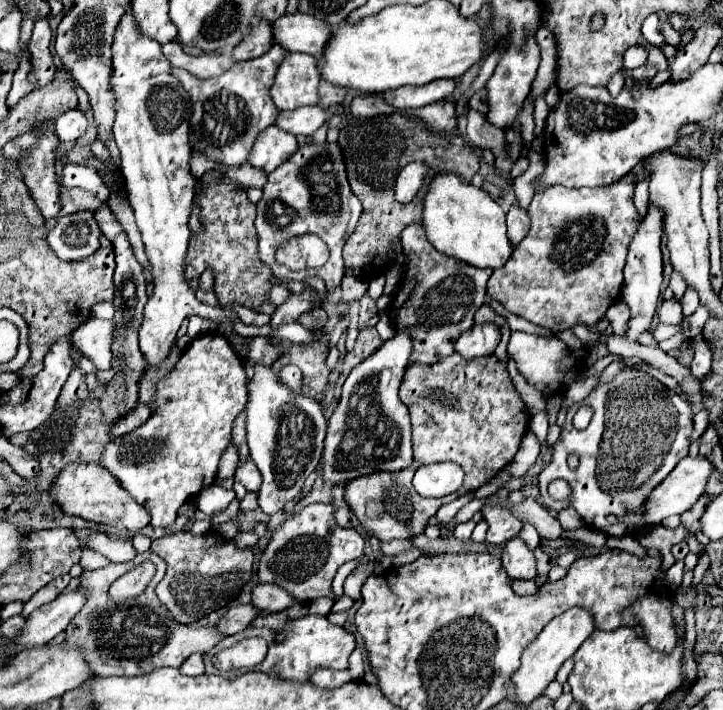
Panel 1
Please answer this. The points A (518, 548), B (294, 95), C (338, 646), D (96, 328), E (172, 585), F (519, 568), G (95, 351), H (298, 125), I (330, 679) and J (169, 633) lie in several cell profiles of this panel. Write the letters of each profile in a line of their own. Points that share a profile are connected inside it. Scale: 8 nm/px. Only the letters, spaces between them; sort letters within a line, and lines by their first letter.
A F
B
C
D G
E
H
I
J

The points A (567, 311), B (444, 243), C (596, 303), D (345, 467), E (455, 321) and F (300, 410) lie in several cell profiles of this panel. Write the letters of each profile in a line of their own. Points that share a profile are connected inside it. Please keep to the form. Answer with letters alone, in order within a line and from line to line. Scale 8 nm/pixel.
A C
B
D
E
F

